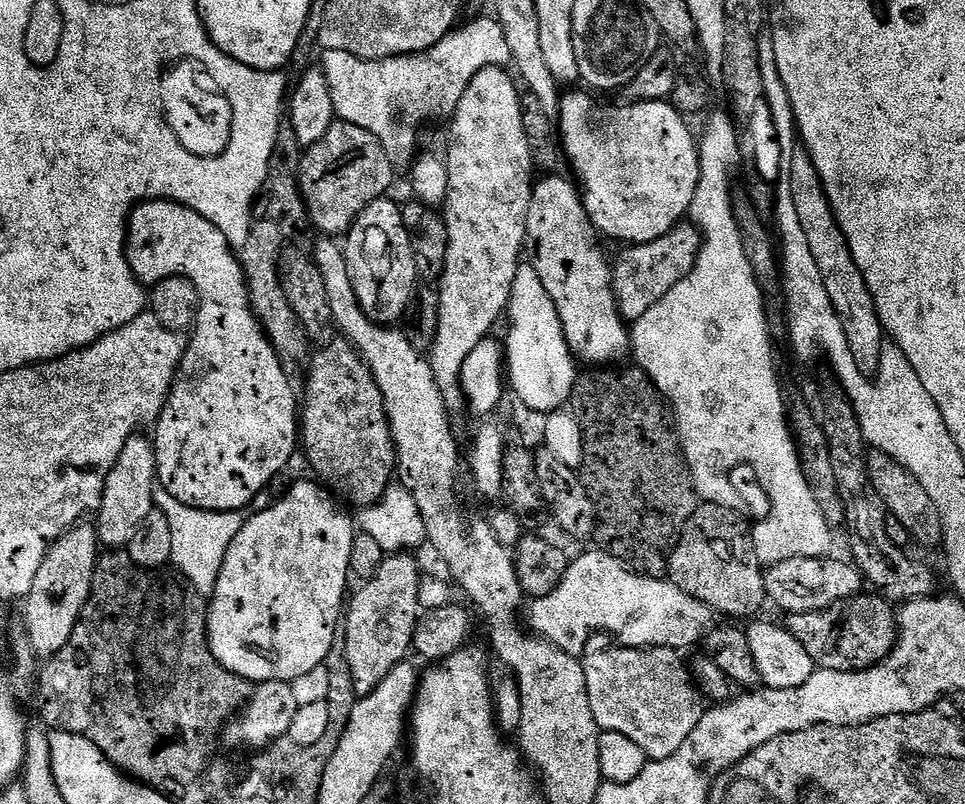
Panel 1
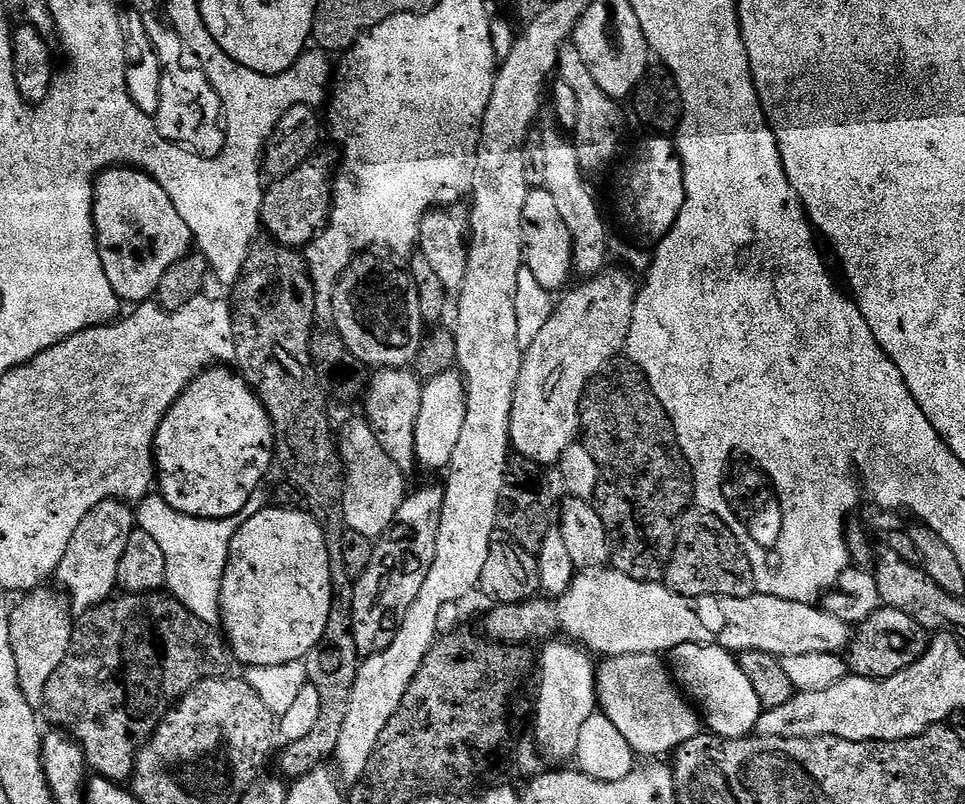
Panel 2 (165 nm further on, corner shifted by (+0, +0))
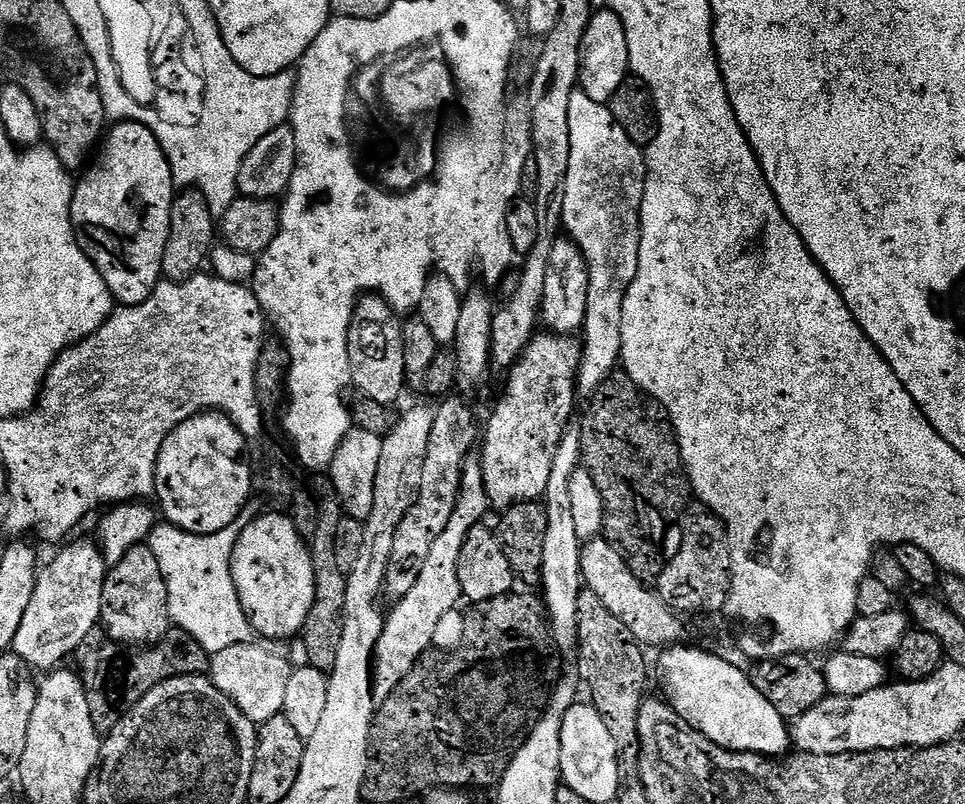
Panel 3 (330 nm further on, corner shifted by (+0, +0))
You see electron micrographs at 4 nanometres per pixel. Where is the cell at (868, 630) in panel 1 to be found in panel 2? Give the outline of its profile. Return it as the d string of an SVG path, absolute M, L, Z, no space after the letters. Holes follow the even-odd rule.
M882 606L870 618L855 625L852 638L846 649L848 671L853 676L867 680L885 680L902 670L906 670L928 649L929 633L910 614Z

